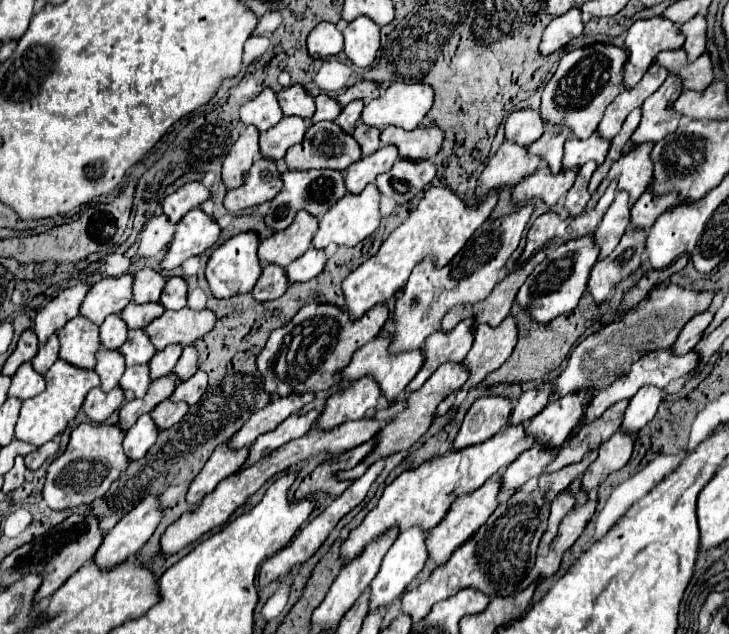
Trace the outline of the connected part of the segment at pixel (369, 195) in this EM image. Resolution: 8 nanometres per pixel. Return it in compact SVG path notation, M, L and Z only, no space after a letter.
M372 182L358 196L346 194L320 218L320 228L314 236L314 248L326 248L330 242L338 246L356 246L366 236L370 236L378 228L378 224L380 224L380 194L376 184Z

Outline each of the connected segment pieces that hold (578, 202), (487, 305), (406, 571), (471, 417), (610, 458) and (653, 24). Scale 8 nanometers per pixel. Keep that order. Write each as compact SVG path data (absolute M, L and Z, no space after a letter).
M586 162L578 170L576 182L568 190L568 194L566 194L566 212L568 212L568 216L574 218L574 216L580 216L584 212L584 206L590 200L590 194L588 194L586 188L588 188L588 182L590 182L590 176L592 176L594 170L596 170L596 164L594 162Z
M538 252L536 256L532 256L522 268L514 270L510 276L506 276L502 282L498 282L492 290L492 294L474 304L474 306L458 306L454 310L450 310L444 320L442 320L442 332L452 332L456 328L458 322L466 320L466 318L472 318L474 320L474 328L476 328L476 322L484 322L484 324L490 324L490 326L498 326L506 316L508 316L508 310L514 302L514 296L518 292L518 288L524 284L524 280L528 278L528 274L532 272L532 268L544 258L544 252Z
M410 528L410 530L402 532L396 538L396 542L392 544L392 548L386 552L386 556L382 560L380 572L370 582L370 612L388 608L396 598L400 598L406 592L406 586L410 584L410 580L422 570L424 562L428 560L424 538L426 538L426 534L422 530L418 530L418 528Z
M486 396L478 398L472 408L466 412L466 418L456 434L450 452L468 448L478 442L486 442L492 438L500 428L506 426L512 412L512 402L500 396Z
M616 432L610 440L606 440L598 450L596 462L592 462L582 476L582 490L586 490L588 494L598 490L598 486L602 484L602 476L608 476L610 472L616 472L626 466L632 454L634 438L636 436Z
M654 16L648 20L636 20L626 32L628 62L624 64L624 88L634 88L648 66L662 50L678 50L684 36L672 20Z

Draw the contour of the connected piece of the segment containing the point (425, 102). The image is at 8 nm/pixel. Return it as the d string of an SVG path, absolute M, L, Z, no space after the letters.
M392 82L378 98L370 100L362 110L362 120L368 126L386 128L400 126L406 130L416 128L434 104L434 88L428 84Z

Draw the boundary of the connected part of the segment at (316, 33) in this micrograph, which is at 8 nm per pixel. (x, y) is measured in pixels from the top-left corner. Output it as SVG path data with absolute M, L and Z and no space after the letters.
M320 22L308 34L308 52L312 58L336 56L338 52L342 52L342 48L344 48L342 32L330 22Z

